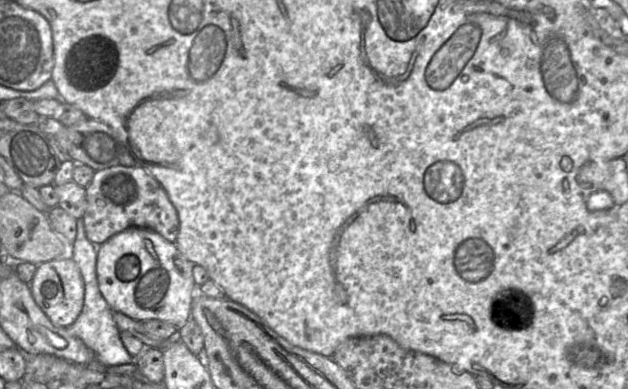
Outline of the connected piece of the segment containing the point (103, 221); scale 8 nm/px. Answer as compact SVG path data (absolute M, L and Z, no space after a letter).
M114 166L95 171L86 189L87 206L83 222L87 238L100 246L114 235L130 228L149 228L170 242L177 240L178 214L161 184L142 166Z

